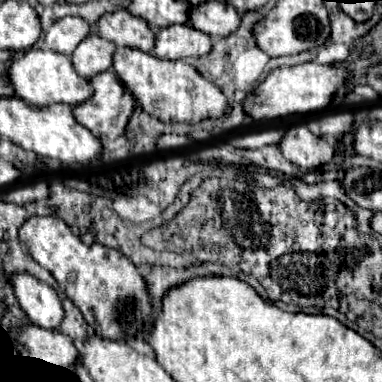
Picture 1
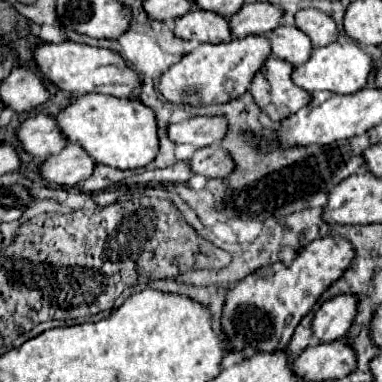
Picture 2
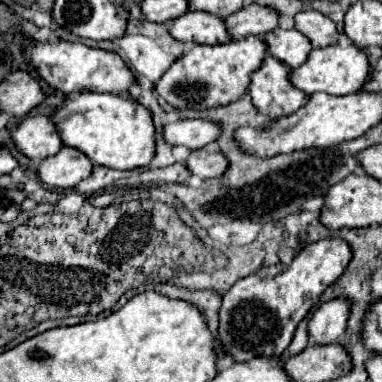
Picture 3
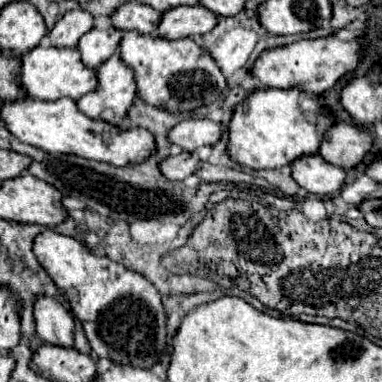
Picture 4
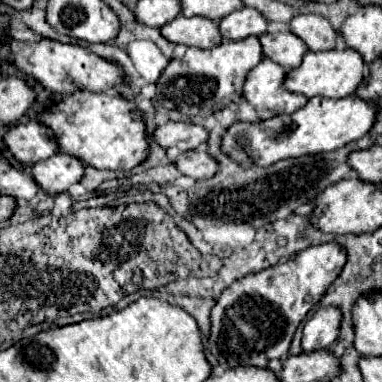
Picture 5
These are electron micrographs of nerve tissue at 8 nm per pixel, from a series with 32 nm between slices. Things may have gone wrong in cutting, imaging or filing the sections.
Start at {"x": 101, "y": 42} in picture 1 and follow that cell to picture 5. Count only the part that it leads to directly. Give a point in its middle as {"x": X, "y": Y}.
{"x": 284, "y": 49}

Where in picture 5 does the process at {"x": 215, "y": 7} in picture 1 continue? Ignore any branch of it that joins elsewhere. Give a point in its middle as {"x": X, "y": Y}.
{"x": 156, "y": 9}

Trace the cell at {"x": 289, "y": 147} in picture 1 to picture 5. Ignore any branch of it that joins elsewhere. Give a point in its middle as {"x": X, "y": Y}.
{"x": 56, "y": 175}

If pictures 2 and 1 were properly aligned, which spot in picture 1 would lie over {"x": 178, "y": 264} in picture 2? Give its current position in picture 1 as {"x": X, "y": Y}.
{"x": 199, "y": 251}

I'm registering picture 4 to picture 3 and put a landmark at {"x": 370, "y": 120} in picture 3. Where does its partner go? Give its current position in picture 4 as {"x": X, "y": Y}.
{"x": 13, "y": 125}

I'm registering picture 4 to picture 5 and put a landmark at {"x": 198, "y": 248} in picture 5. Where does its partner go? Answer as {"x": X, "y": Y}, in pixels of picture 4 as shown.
{"x": 185, "y": 246}

